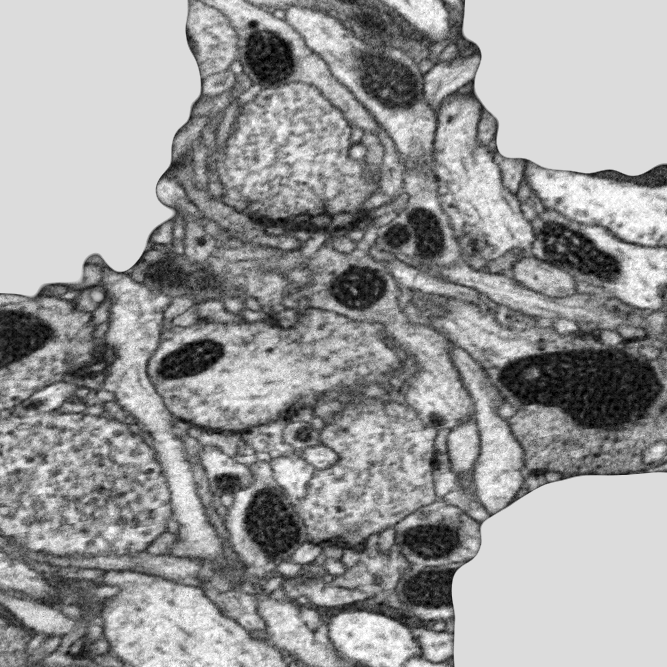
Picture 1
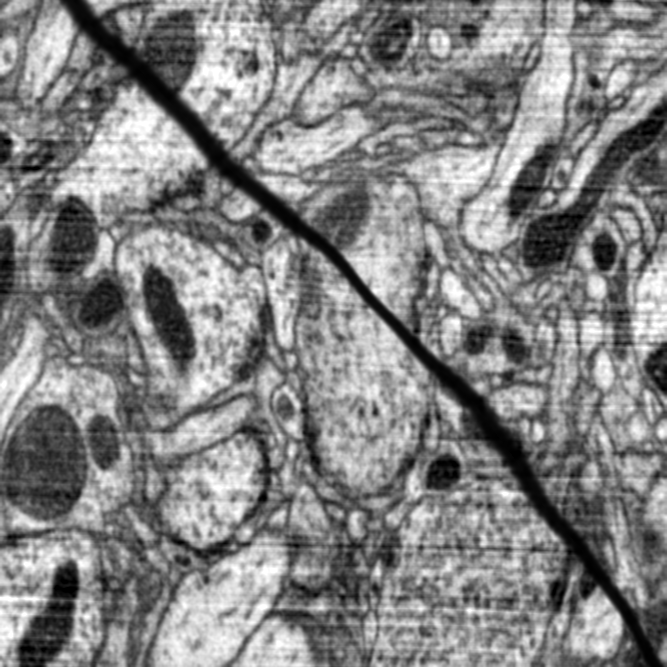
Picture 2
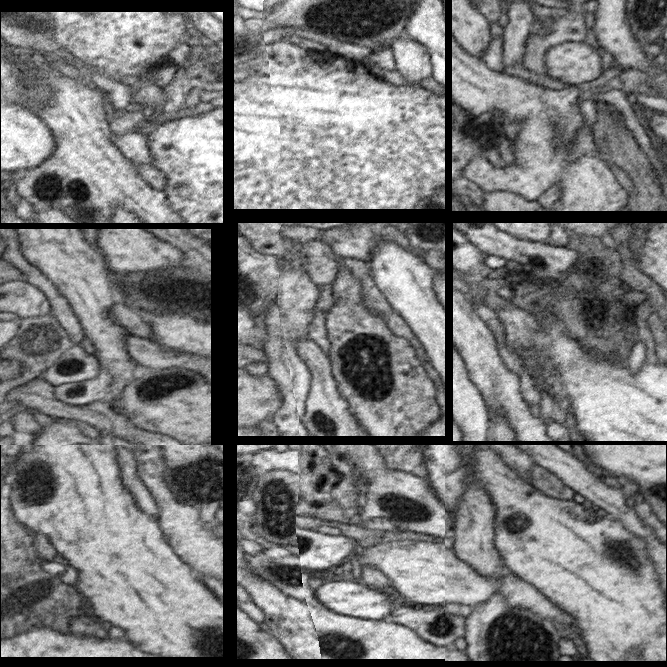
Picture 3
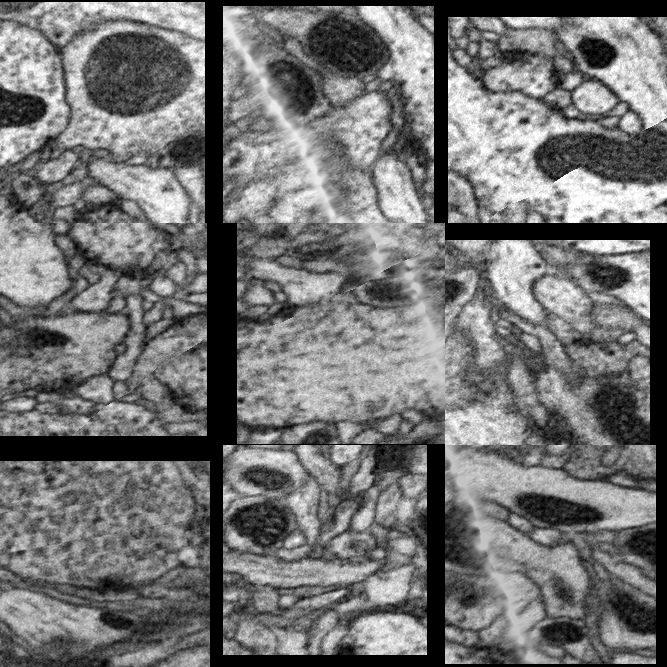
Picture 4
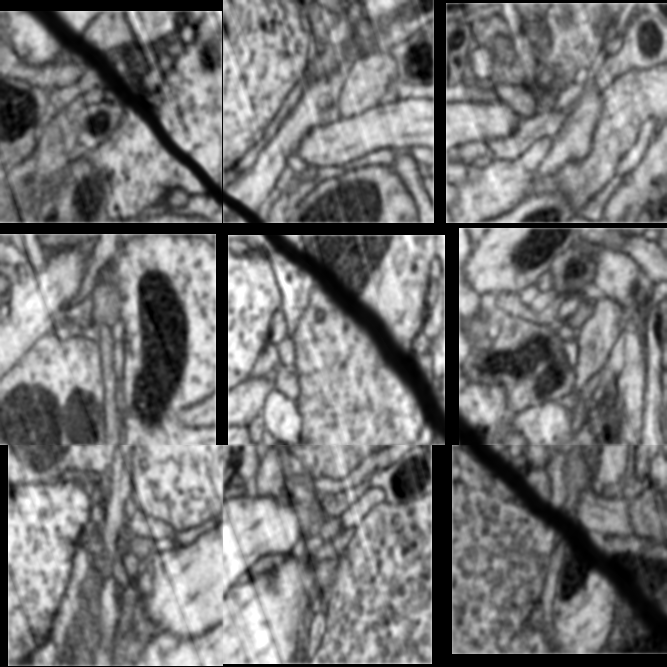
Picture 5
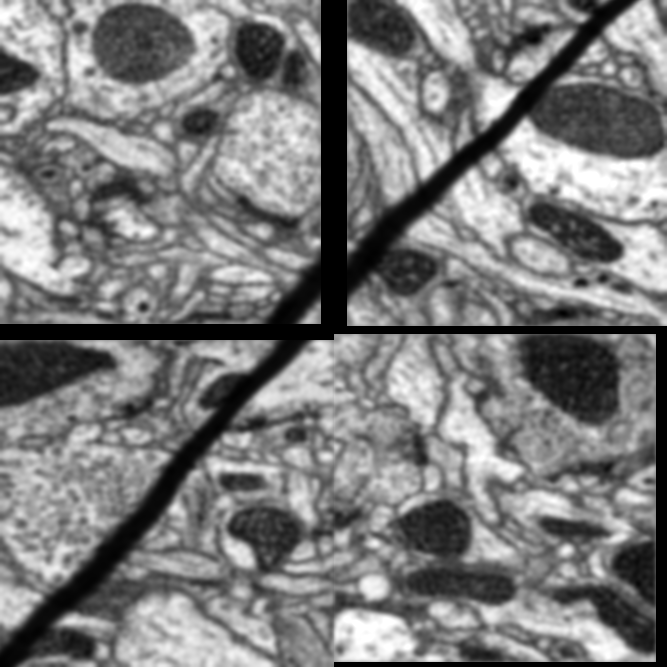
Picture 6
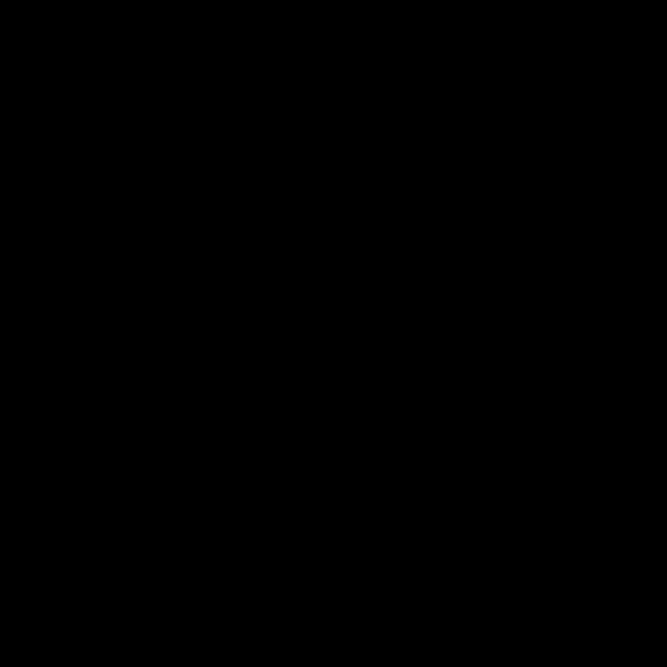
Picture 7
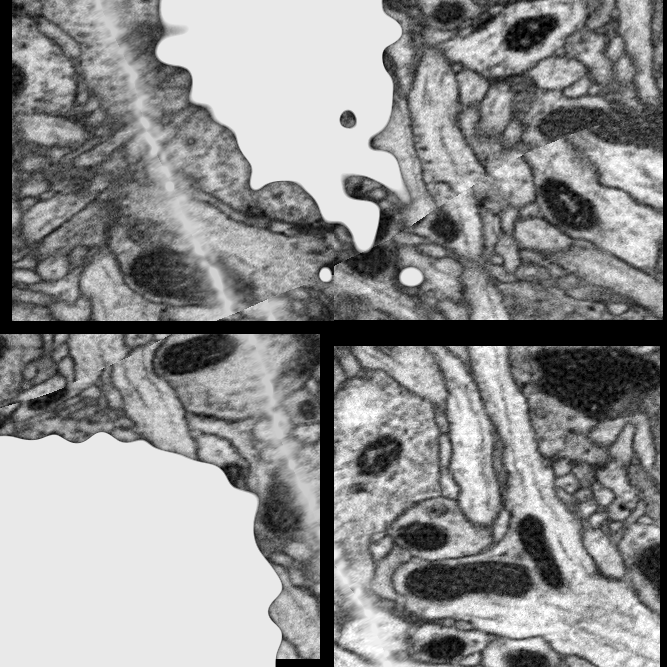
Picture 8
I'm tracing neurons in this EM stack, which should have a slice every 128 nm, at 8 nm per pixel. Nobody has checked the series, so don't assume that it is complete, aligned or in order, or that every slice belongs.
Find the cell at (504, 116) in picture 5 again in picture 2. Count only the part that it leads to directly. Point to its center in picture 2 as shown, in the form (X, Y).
(286, 146)

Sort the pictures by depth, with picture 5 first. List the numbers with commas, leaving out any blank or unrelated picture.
5, 2, 4, 6, 1, 8, 3

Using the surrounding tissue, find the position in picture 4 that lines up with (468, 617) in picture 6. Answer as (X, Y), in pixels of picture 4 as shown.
(480, 620)

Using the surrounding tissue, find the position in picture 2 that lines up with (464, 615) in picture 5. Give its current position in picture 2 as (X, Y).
(497, 612)

